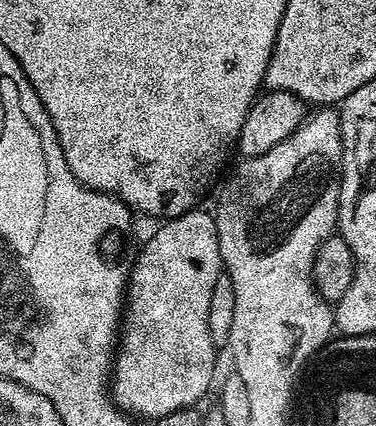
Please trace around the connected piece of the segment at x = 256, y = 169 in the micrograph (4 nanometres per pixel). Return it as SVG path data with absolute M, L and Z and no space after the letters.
M321 107L316 111L310 112L305 120L301 122L296 131L283 143L271 147L258 157L246 157L240 162L242 165L233 173L233 178L225 185L225 190L221 193L221 198L217 201L215 208L215 220L217 222L217 234L219 235L219 251L221 252L221 263L224 272L231 279L231 287L235 287L235 320L231 322L231 335L227 346L228 352L233 352L232 368L243 379L247 386L249 401L255 403L255 393L267 397L267 383L287 379L281 375L281 369L285 371L295 371L295 369L304 369L307 365L309 356L320 347L325 341L325 336L335 329L335 313L331 308L330 302L327 302L320 296L317 287L314 284L313 264L316 261L316 253L320 245L329 237L334 236L337 229L337 186L339 184L339 170L341 168L341 119L338 110L333 107Z

